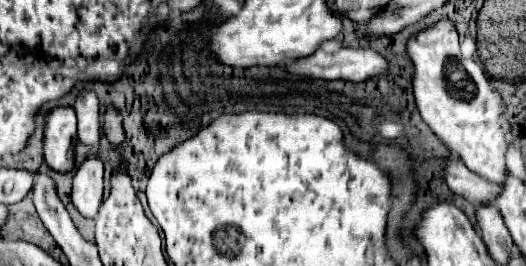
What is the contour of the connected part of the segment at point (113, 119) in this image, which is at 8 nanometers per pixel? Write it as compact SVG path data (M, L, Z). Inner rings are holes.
M106 107L106 115L104 115L104 131L106 137L110 139L112 145L122 145L124 141L124 131L122 131L122 117L114 107Z

